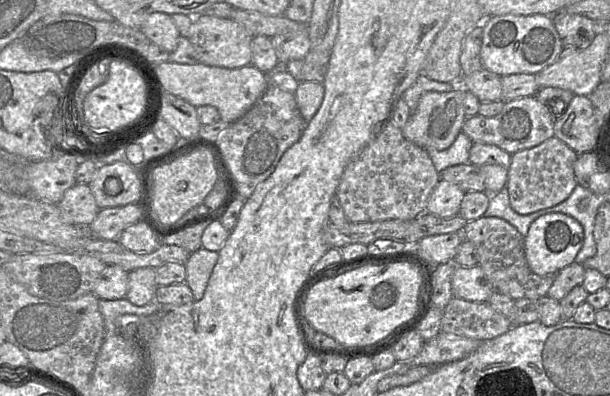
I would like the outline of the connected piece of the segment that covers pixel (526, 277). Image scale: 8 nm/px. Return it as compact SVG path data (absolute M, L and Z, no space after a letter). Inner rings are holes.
M483 216L469 221L462 230L464 240L471 242L478 254L478 265L489 278L494 292L500 292L513 300L527 298L539 300L547 296L555 275L539 276L529 268L525 258L524 236L503 219Z

